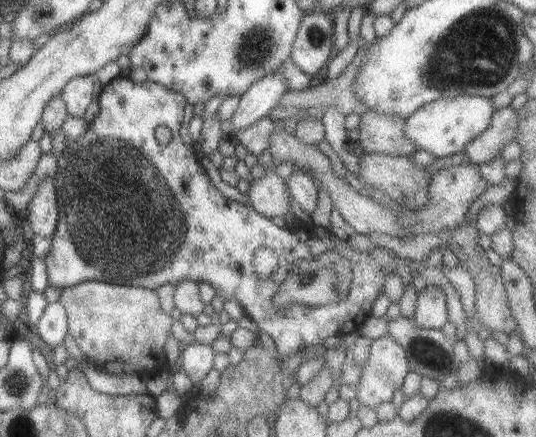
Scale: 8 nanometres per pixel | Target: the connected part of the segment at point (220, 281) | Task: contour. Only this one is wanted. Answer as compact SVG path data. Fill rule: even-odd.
M117 77L102 85L102 90L95 99L98 101L99 105L96 118L88 123L85 133L83 133L79 139L76 139L75 141L66 140L66 146L58 158L59 162L57 171L55 171L55 175L52 177L54 190L56 191L58 218L54 234L50 240L49 252L47 252L47 256L43 259L49 286L61 289L77 285L82 281L95 280L104 281L109 285L139 286L143 289L154 290L155 288L161 287L165 284L175 286L176 283L185 280L195 281L197 283L208 283L214 289L215 296L220 297L223 301L229 299L237 301L238 305L243 310L243 315L252 321L255 328L261 329L263 333L267 333L267 335L271 337L273 345L275 345L275 349L279 354L278 358L283 361L292 360L301 351L303 351L306 346L320 348L326 337L335 336L349 338L357 333L357 329L359 329L361 322L364 322L370 316L369 312L373 300L381 294L383 280L389 274L398 274L394 265L389 264L389 266L379 267L375 264L374 259L370 257L371 251L355 253L355 251L346 244L345 240L337 241L333 237L328 237L324 240L325 244L320 245L320 247L326 250L330 248L332 251L338 250L339 255L346 258L352 267L352 280L350 281L349 289L351 295L345 296L343 311L325 311L324 306L305 306L301 304L293 304L291 306L287 306L284 310L276 310L272 306L272 295L275 293L278 285L281 281L283 281L283 278L287 275L287 273L289 273L289 270L292 270L293 264L315 259L315 257L319 254L319 245L311 243L309 239L302 234L300 228L291 228L289 226L278 227L275 223L271 222L270 218L267 218L264 215L259 215L251 206L246 207L241 203L231 201L220 194L219 190L211 184L203 168L199 165L199 159L197 159L197 157L195 158L195 156L193 156L193 154L185 148L181 138L179 138L179 129L182 127L181 123L183 120L183 108L186 104L184 97L180 93L175 93L171 89L167 89L162 85L157 85L156 83L151 83L150 81L139 84L134 83L129 79L129 77ZM159 126L170 129L171 138L168 143L158 143L157 140L155 140L153 131L155 131L155 128ZM95 193L127 193L127 195L95 195ZM261 248L269 249L269 251L272 251L278 257L277 267L274 267L269 276L264 278L260 278L253 268L253 255Z

